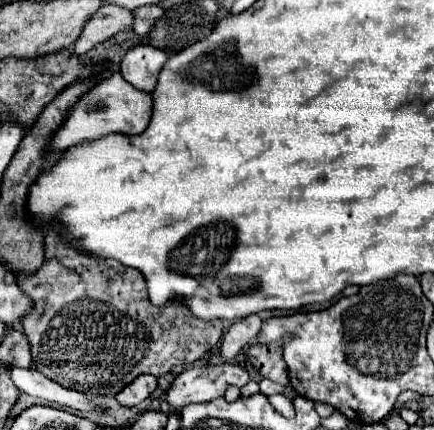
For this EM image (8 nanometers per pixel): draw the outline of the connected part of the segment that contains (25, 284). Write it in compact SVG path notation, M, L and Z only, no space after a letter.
M53 225L51 241L45 241L45 261L31 277L21 277L19 285L33 301L33 313L23 317L23 333L29 339L33 367L51 381L83 391L87 395L117 395L125 385L139 375L151 373L165 377L173 367L191 365L215 349L223 337L223 321L201 321L189 317L181 305L153 307L147 299L145 279L137 269L129 269L117 261L97 261L89 255L79 255L69 243L61 241L59 225Z

